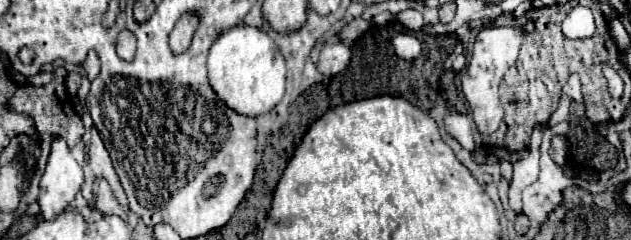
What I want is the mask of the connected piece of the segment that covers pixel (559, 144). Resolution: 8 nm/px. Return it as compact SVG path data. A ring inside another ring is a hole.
M553 136L551 140L551 158L557 162L557 164L565 164L567 160L567 154L569 154L569 146L567 146L567 138L565 136Z

